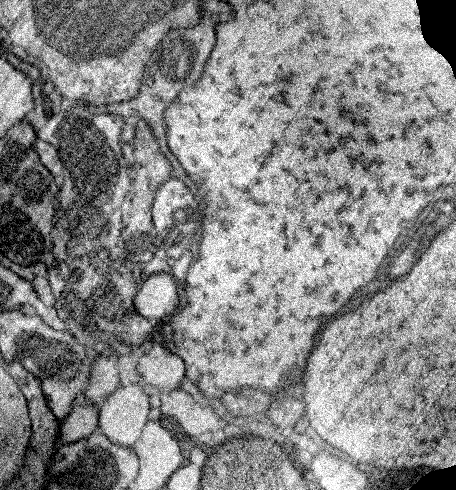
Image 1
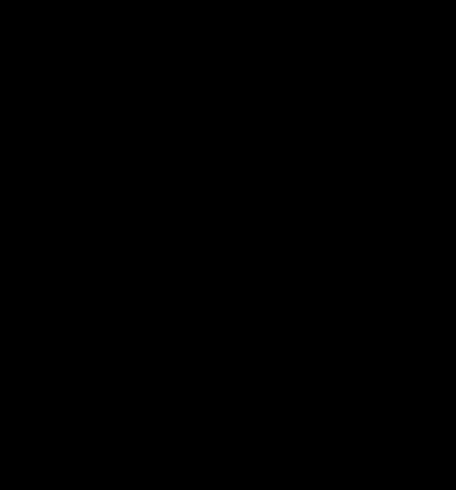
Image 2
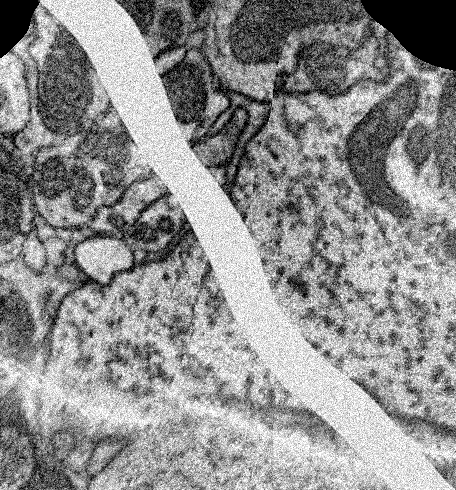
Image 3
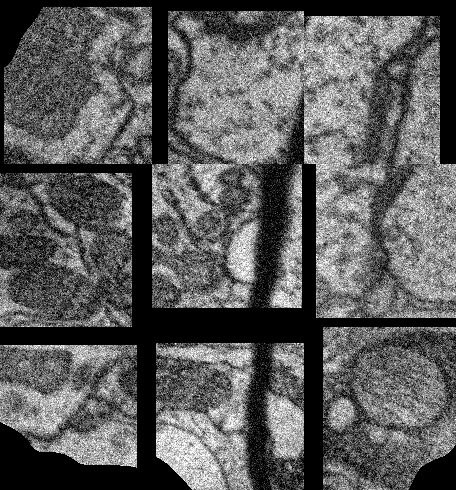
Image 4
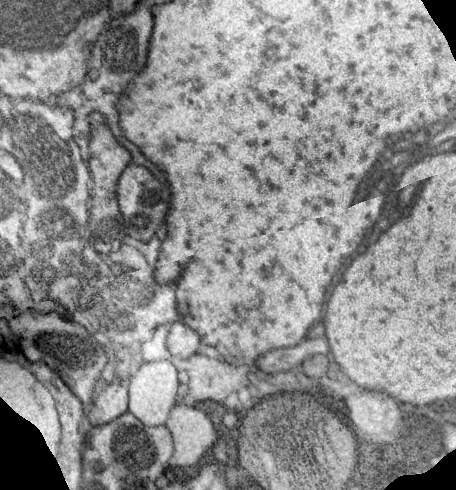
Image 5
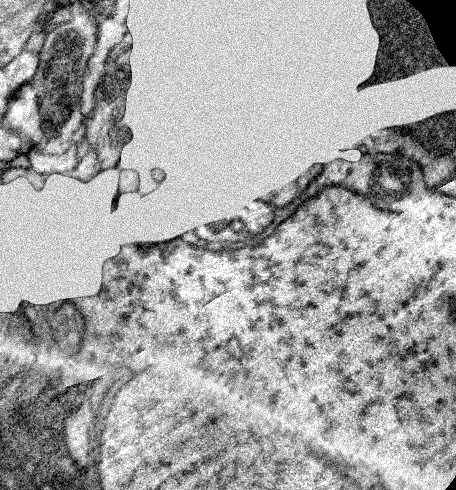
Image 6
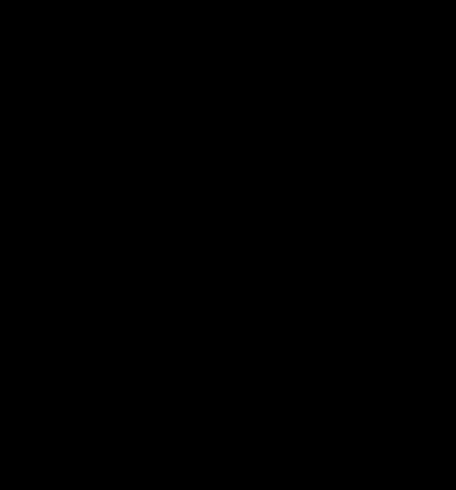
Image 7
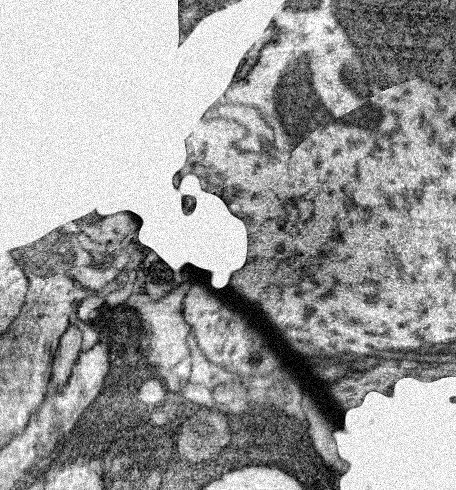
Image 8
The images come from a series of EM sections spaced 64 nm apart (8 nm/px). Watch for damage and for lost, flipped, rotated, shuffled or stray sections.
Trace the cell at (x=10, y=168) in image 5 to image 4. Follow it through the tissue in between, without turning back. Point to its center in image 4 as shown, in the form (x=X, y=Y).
(x=57, y=219)

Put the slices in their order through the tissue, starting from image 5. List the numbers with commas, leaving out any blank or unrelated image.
5, 1, 6, 4, 3, 8

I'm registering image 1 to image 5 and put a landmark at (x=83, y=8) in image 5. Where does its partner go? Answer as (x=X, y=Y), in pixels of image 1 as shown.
(x=152, y=16)

